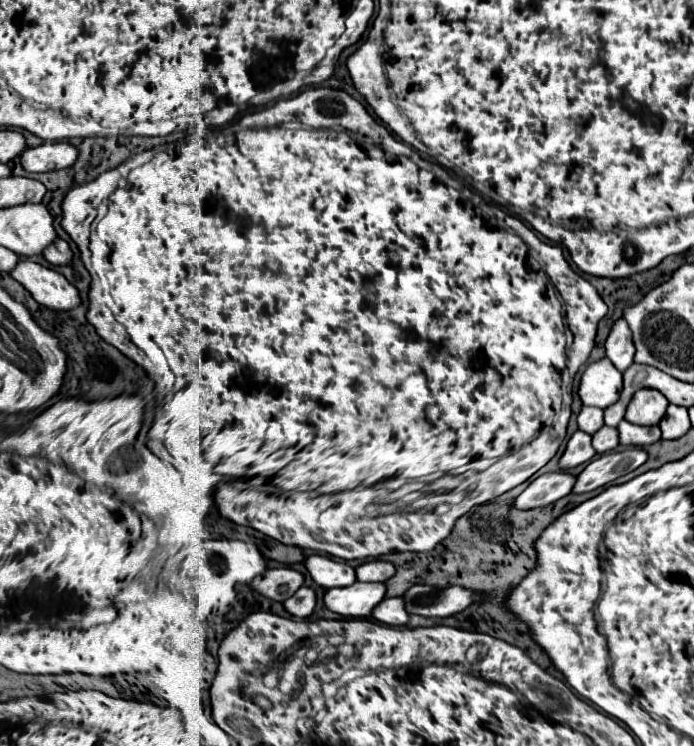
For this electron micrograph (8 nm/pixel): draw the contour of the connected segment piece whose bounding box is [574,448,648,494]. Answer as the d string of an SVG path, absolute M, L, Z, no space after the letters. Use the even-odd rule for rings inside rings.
M628 448L624 452L612 452L612 454L602 454L594 458L578 476L574 492L592 492L600 486L606 486L614 482L616 478L636 470L646 462L648 454L642 448Z

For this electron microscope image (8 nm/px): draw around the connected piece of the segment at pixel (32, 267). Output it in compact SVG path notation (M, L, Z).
M20 260L10 276L18 280L32 294L32 298L46 308L70 310L72 306L80 304L78 290L56 270L30 260Z

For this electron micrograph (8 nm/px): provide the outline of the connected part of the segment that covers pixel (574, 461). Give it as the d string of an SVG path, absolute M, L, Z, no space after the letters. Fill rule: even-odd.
M576 430L572 434L572 438L568 440L566 450L560 458L560 468L568 470L568 468L574 468L574 466L580 466L580 464L592 460L594 454L596 454L596 450L592 448L592 436L588 436L582 430Z

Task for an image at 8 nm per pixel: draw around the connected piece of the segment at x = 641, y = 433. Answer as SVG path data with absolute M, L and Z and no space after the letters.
M622 420L618 424L618 436L622 446L648 446L650 442L658 442L660 430L658 426L636 426Z

